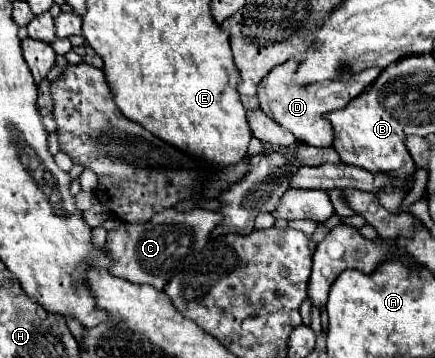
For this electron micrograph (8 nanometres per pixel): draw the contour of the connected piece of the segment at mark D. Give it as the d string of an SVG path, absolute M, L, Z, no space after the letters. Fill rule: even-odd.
M295 61L277 65L257 85L259 109L267 117L271 117L275 123L289 129L299 141L303 141L305 145L313 145L313 147L329 147L333 143L333 129L331 129L329 119L327 119L327 113L333 109L345 107L353 97L357 97L361 93L361 87L365 87L365 83L375 81L377 75L381 73L381 69L373 67L373 69L365 69L365 71L357 73L357 75L345 75L345 79L341 79L341 81L313 83L309 87L297 87L297 83L293 83L295 69L297 69Z

